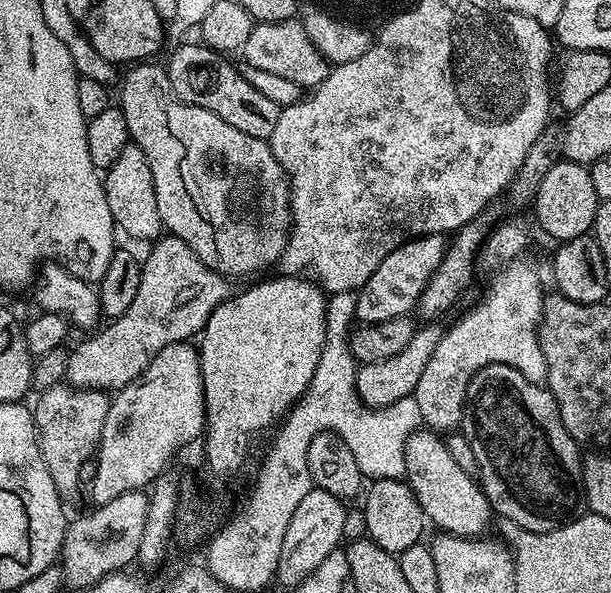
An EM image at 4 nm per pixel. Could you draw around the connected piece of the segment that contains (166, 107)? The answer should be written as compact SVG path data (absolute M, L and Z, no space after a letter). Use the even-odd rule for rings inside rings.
M142 61L137 65L131 66L130 71L121 76L120 88L122 87L122 100L120 106L124 113L124 121L128 121L128 129L130 130L130 138L140 149L144 149L144 157L148 157L150 168L152 169L152 185L156 185L156 209L160 209L160 217L162 218L162 226L171 235L175 235L180 241L184 241L188 245L188 249L192 249L192 253L196 253L196 257L200 257L200 261L204 261L204 265L208 265L208 269L212 269L218 275L226 276L227 280L246 279L249 275L254 275L257 271L262 271L265 267L270 267L279 262L280 256L286 248L286 241L290 237L290 228L292 220L290 218L290 206L284 203L279 208L282 197L278 194L276 183L285 184L287 182L284 169L276 161L276 157L272 153L269 142L265 139L257 139L256 137L248 137L248 133L240 133L240 129L232 129L232 125L228 125L228 121L220 121L220 117L216 117L216 113L208 113L208 109L200 109L196 105L186 103L172 89L172 81L166 75L165 66L154 64L154 61ZM176 177L196 177L204 195L204 213L198 217L194 209L176 209Z

